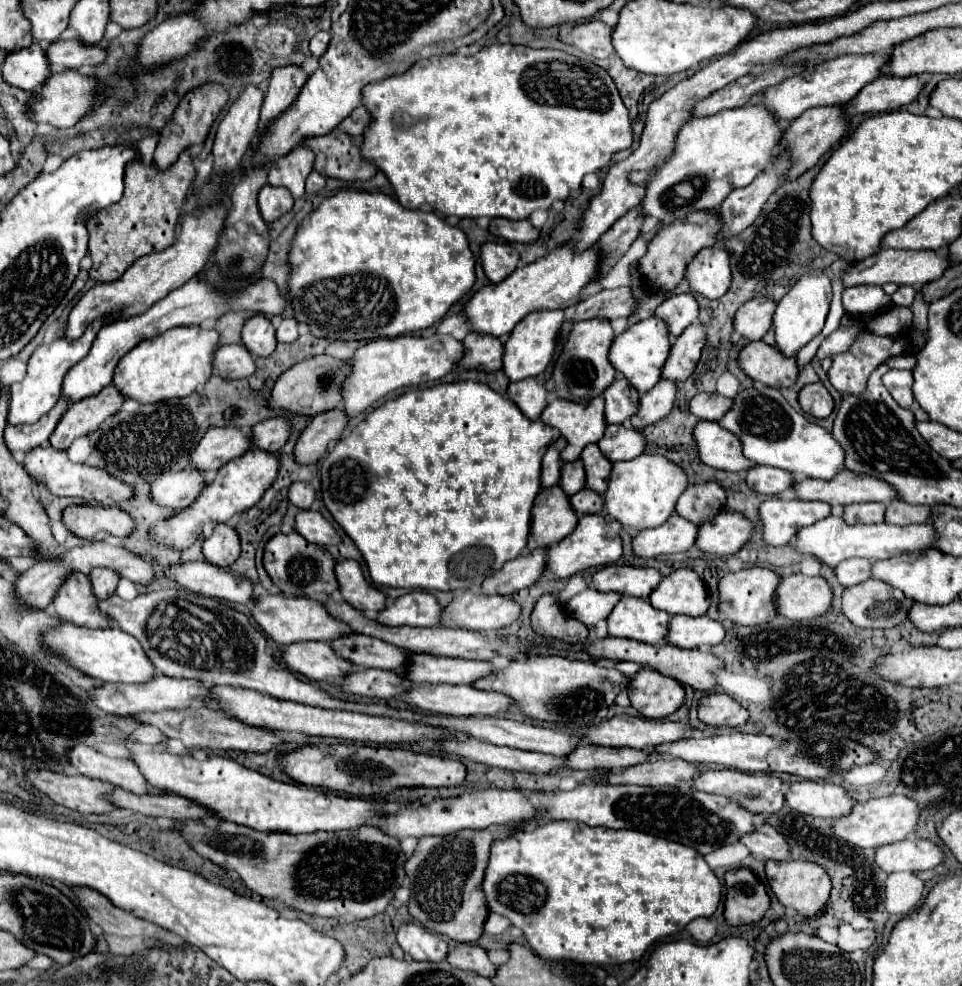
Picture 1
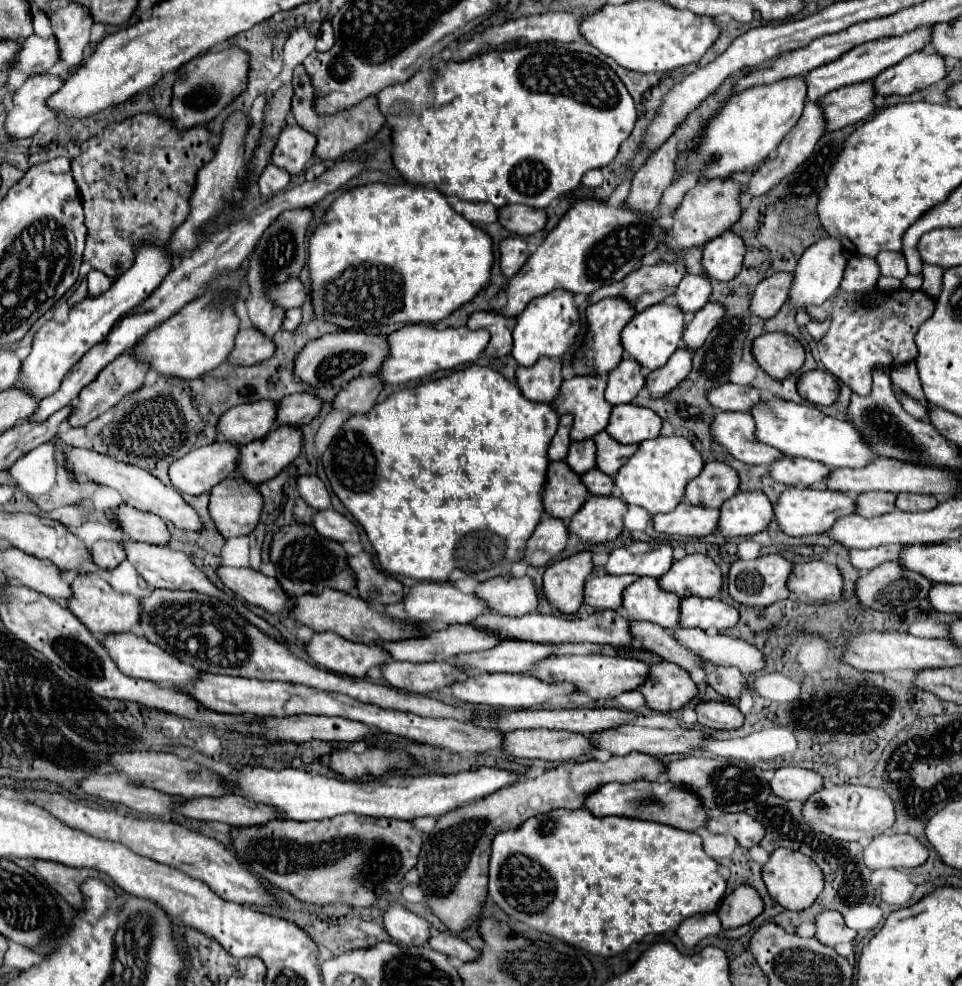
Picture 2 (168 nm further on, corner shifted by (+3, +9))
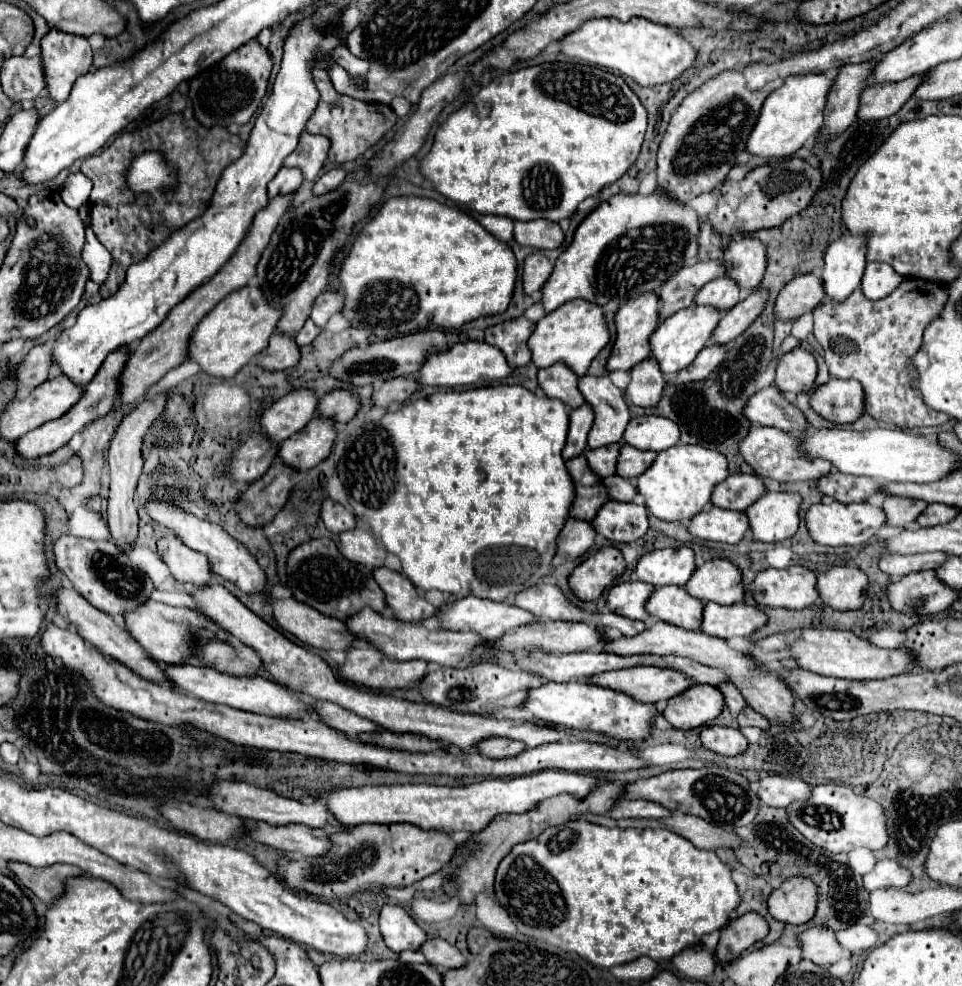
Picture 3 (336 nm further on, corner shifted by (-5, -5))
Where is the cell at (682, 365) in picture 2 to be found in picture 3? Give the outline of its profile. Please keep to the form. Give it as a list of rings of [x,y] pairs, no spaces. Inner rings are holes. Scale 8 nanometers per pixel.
[[[709,344],[707,348],[701,350],[701,354],[697,354],[697,358],[695,358],[695,362],[691,366],[687,366],[685,370],[679,372],[675,382],[697,382],[697,380],[703,380],[723,360],[725,360],[725,346],[723,344]]]

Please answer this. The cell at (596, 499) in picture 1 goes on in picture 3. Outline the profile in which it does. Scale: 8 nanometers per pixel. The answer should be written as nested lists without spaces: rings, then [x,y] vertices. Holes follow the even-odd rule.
[[[617,474],[605,478],[603,484],[607,486],[607,492],[609,492],[609,498],[611,498],[611,500],[631,502],[631,500],[637,496],[637,486],[633,484],[633,480],[621,478],[621,476],[617,476]]]

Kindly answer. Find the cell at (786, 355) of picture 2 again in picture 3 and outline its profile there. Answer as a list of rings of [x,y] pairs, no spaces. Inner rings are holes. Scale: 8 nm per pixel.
[[[801,346],[793,348],[789,354],[779,358],[775,384],[781,392],[809,392],[817,378],[817,360],[811,352]]]

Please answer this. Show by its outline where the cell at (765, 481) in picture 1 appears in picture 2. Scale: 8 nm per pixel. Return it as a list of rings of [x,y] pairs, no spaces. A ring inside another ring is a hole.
[[[783,456],[769,466],[769,476],[785,486],[809,486],[815,482],[823,482],[829,474],[825,464],[807,458],[789,458]]]

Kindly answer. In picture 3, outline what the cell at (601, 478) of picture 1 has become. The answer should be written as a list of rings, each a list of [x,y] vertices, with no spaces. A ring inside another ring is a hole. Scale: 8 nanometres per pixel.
[[[625,444],[619,452],[619,462],[617,462],[617,474],[623,478],[637,478],[641,476],[655,460],[655,452],[645,452],[637,450],[629,444]]]

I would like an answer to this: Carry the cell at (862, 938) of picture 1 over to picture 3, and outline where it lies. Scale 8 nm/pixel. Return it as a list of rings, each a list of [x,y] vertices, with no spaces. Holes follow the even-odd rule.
[[[811,926],[799,934],[799,944],[803,950],[803,960],[811,960],[817,966],[831,966],[843,958],[849,958],[851,952],[841,948],[835,932],[827,926]]]

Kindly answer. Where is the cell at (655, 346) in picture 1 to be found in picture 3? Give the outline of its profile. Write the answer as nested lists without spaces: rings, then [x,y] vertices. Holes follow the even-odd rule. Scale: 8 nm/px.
[[[693,304],[691,308],[685,308],[669,316],[667,320],[663,320],[651,338],[651,354],[659,362],[661,372],[671,374],[687,368],[697,358],[697,354],[711,342],[711,334],[717,328],[721,318],[723,318],[723,312],[717,308],[705,306],[705,304]]]

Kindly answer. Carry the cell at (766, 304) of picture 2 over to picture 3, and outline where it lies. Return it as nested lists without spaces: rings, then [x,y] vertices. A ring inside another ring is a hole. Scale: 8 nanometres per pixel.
[[[819,274],[795,276],[777,296],[775,316],[779,320],[795,320],[825,300]]]

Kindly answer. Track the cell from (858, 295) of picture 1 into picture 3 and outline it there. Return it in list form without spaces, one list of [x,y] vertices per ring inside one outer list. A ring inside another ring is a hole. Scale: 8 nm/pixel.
[[[869,262],[863,274],[861,290],[869,300],[881,300],[889,296],[901,284],[901,276],[885,262]]]

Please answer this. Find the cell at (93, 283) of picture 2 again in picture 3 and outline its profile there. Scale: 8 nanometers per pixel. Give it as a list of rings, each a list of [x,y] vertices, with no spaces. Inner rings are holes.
[[[83,206],[79,210],[79,216],[85,224],[86,243],[83,248],[83,260],[91,270],[91,280],[101,284],[111,268],[111,254],[105,250],[105,246],[101,246],[95,238],[95,234],[91,232],[91,218],[89,216],[89,207]]]

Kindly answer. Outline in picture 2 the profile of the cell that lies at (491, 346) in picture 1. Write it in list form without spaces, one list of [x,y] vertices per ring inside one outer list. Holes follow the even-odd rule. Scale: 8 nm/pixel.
[[[477,312],[477,314],[471,314],[467,322],[469,330],[487,330],[491,334],[491,342],[487,344],[483,354],[493,358],[497,356],[501,358],[511,352],[513,326],[515,326],[515,318],[505,318],[497,312]]]

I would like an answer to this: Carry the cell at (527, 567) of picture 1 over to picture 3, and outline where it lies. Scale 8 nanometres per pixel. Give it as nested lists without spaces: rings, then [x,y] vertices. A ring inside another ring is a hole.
[[[567,518],[559,538],[557,538],[557,554],[569,554],[571,558],[583,556],[595,542],[593,524],[579,518]]]

